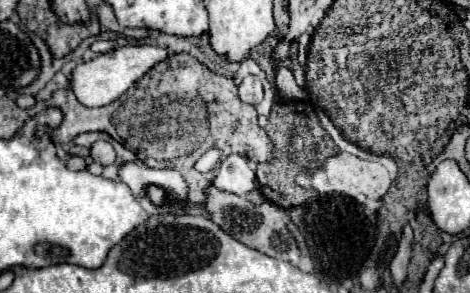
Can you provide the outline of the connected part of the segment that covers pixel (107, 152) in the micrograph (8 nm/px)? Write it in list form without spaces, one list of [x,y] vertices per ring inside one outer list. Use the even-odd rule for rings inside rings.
[[[106,140],[94,142],[92,148],[90,148],[90,156],[94,158],[94,162],[98,162],[102,166],[108,166],[108,164],[114,164],[116,162],[116,152],[114,152],[112,144],[106,142]]]

